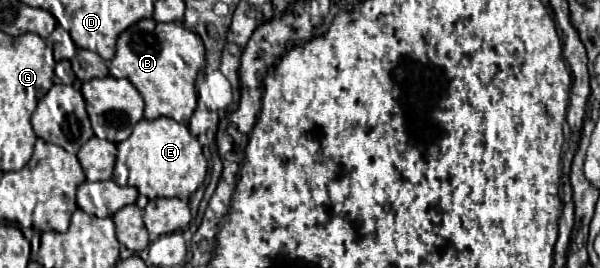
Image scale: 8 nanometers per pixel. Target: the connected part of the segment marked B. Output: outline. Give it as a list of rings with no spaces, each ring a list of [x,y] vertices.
[[[152,18],[132,24],[118,36],[116,56],[110,60],[108,70],[114,78],[130,80],[142,94],[146,108],[144,118],[168,116],[176,122],[186,122],[196,110],[196,74],[204,66],[204,44],[200,36],[184,28],[182,22],[160,24]]]

